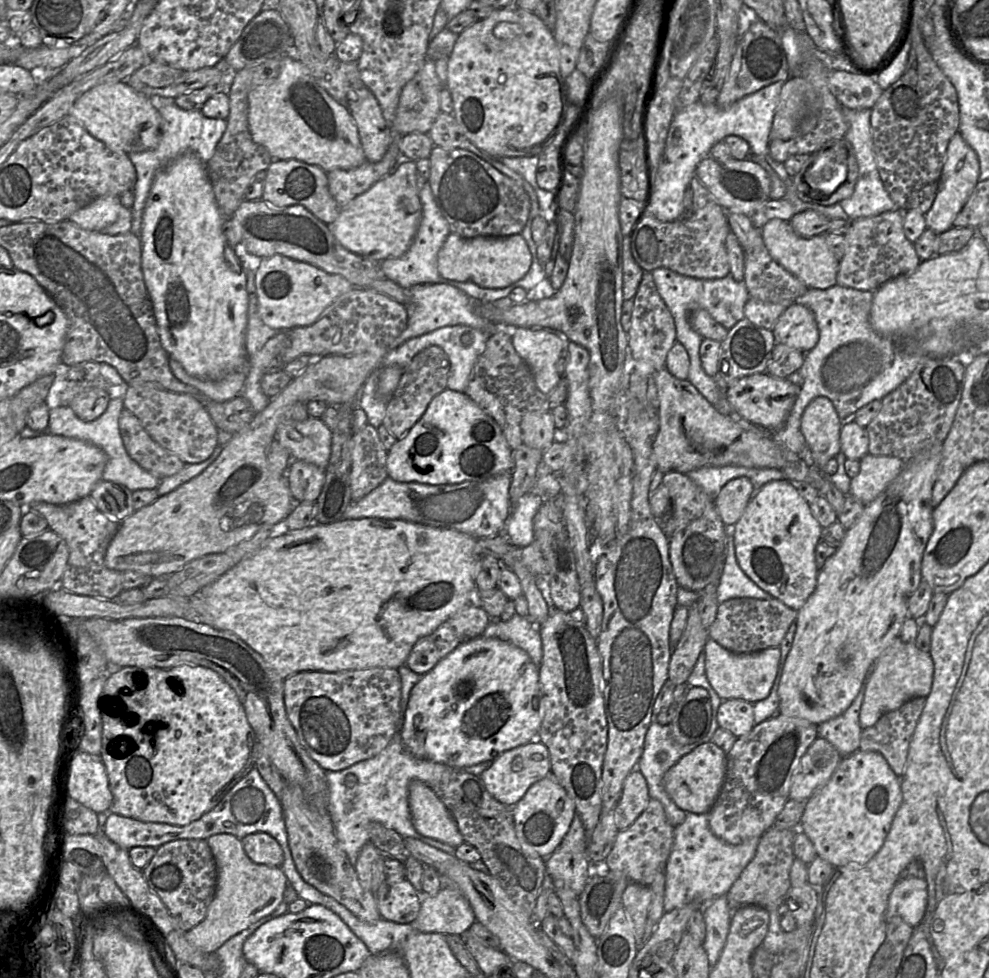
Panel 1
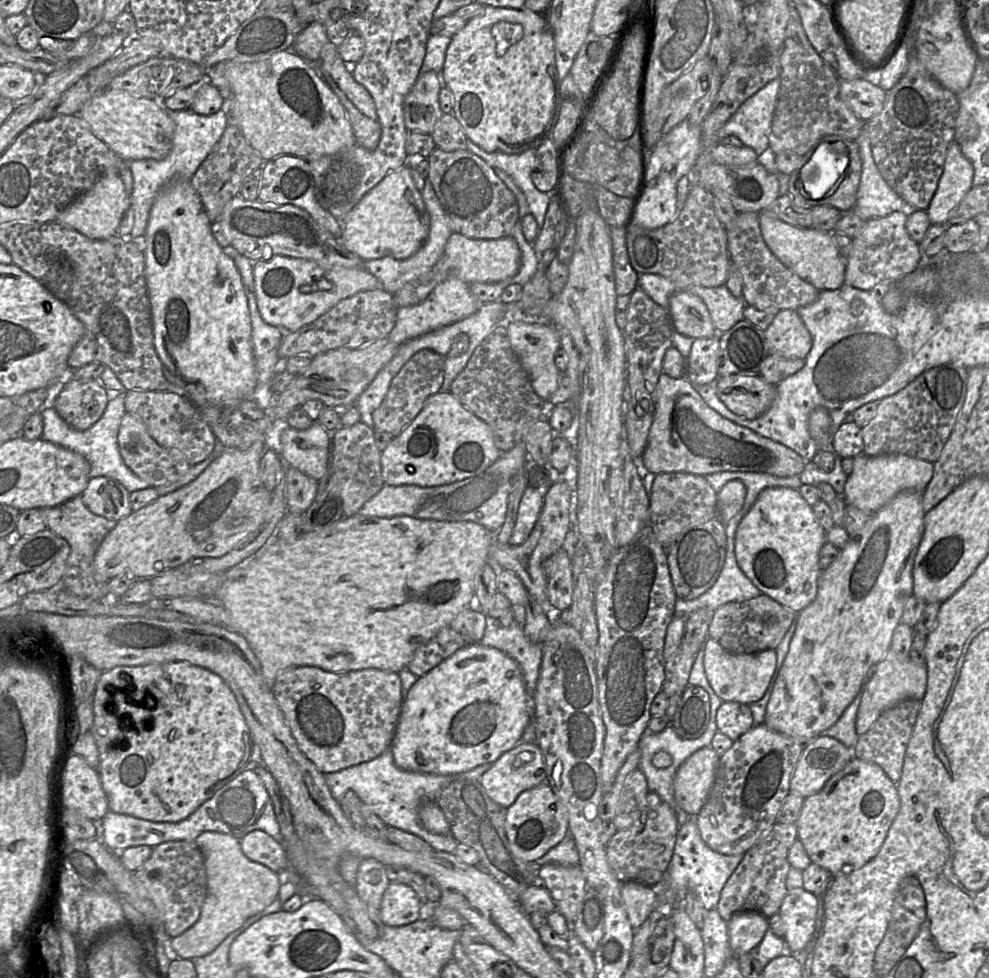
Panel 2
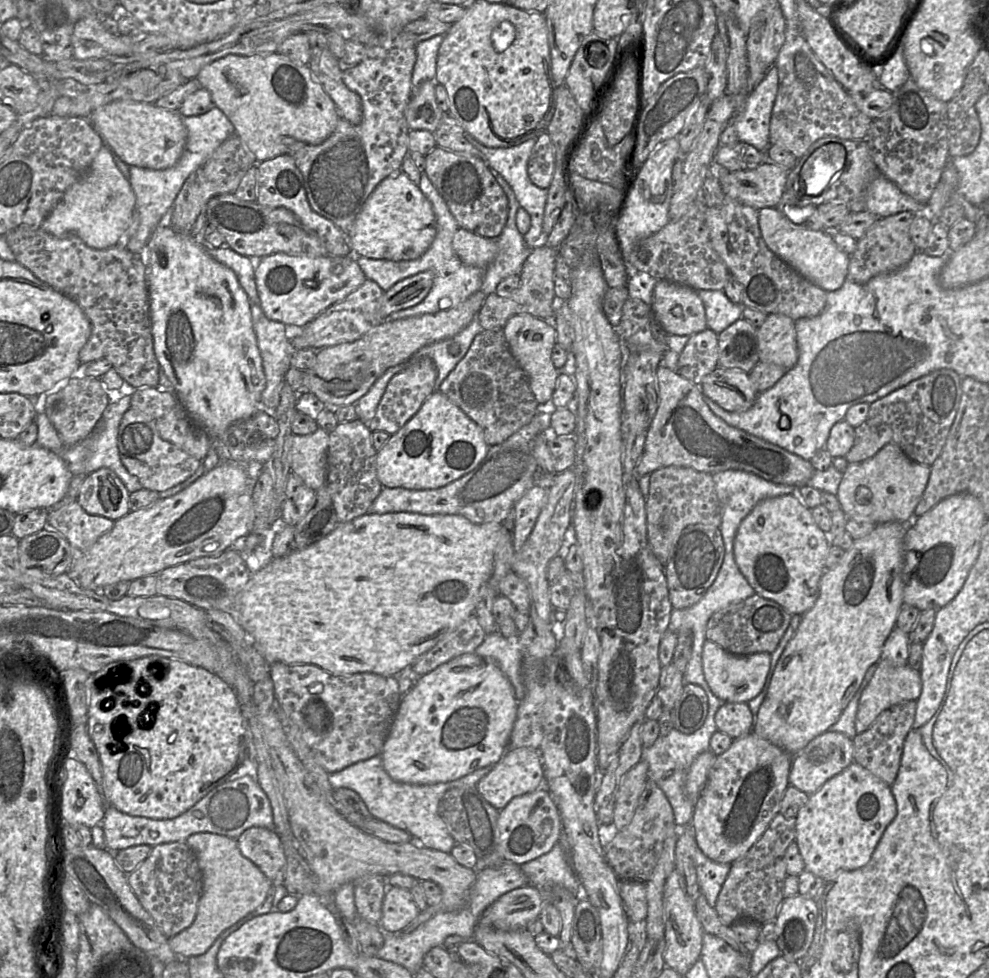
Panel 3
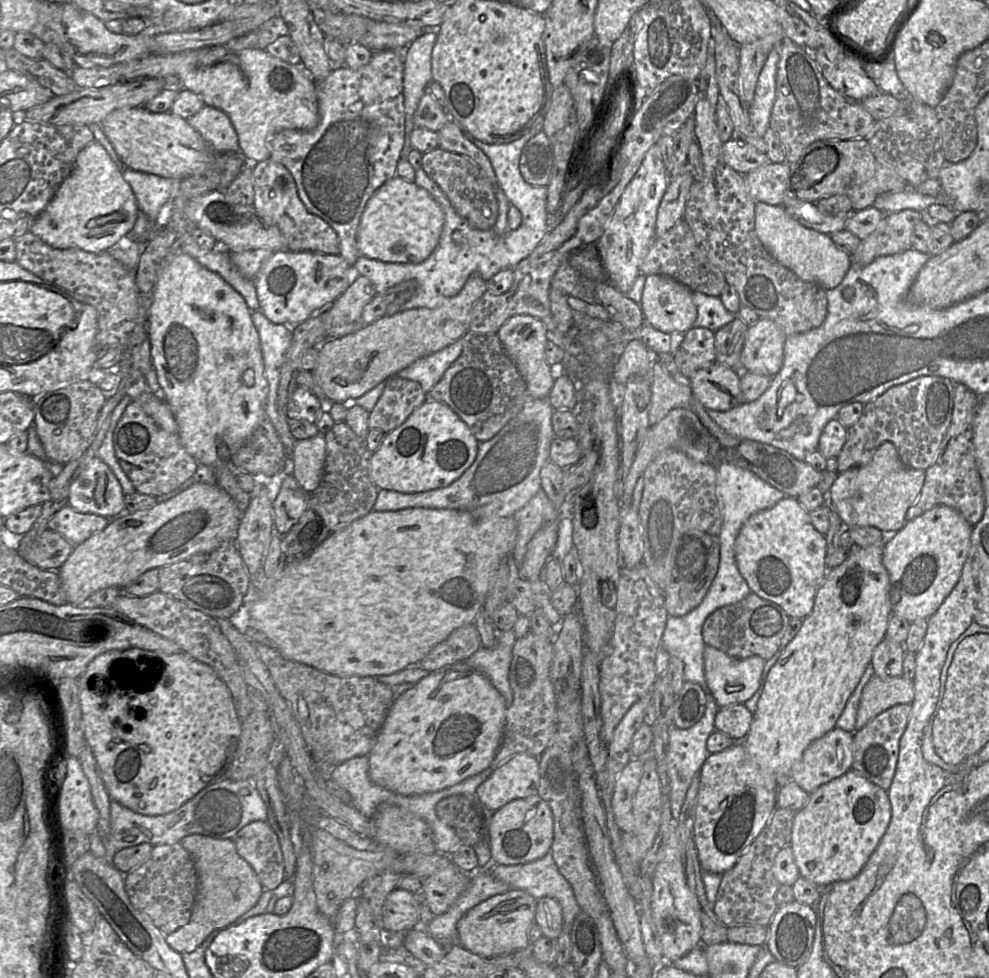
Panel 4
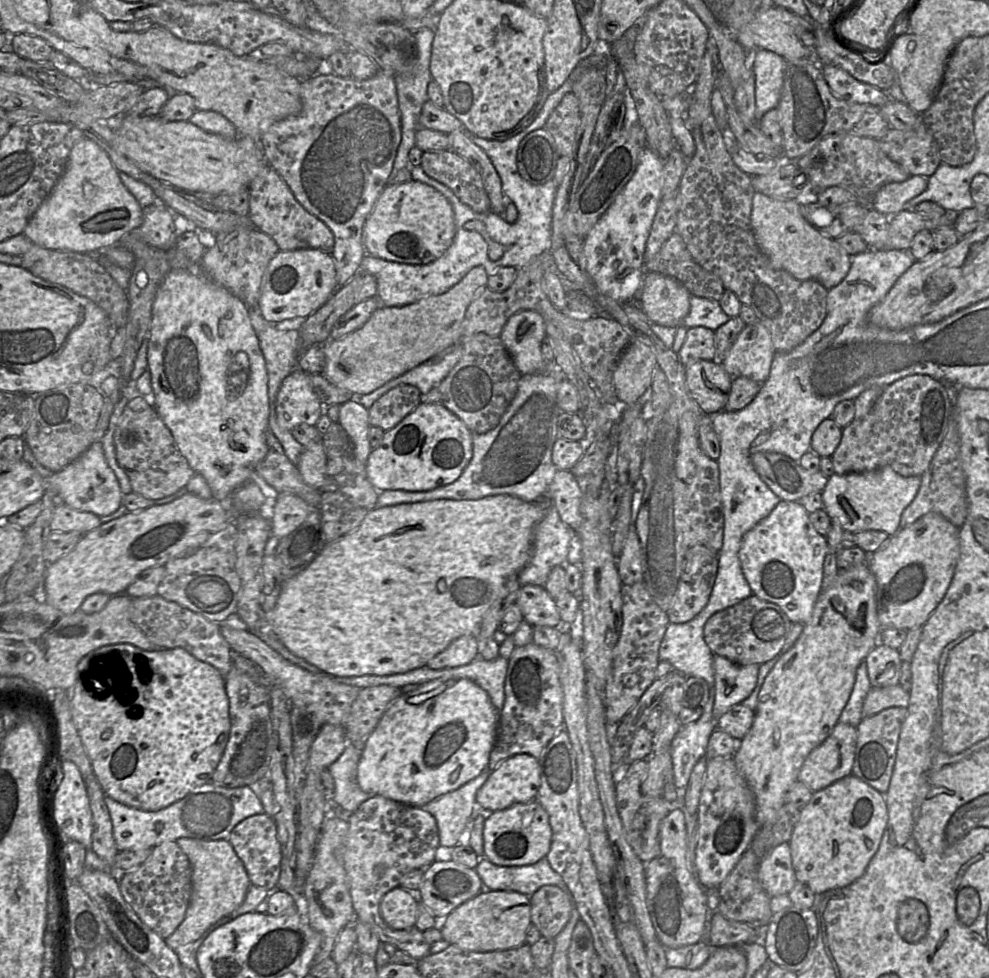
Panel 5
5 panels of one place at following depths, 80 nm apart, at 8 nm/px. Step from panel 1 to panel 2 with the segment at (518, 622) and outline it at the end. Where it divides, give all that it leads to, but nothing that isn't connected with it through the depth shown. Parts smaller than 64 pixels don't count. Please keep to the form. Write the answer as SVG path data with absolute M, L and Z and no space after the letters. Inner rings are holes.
M515 621L508 627L486 627L479 643L513 658L521 668L528 696L533 696L542 662L542 644L532 642Z

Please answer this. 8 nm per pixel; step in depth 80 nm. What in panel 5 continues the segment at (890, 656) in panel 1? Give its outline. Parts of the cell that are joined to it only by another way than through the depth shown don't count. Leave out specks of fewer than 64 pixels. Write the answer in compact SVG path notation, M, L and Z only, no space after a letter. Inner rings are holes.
M899 684L876 688L871 687L862 707L862 718L867 718L890 707L905 707L909 705L910 693Z

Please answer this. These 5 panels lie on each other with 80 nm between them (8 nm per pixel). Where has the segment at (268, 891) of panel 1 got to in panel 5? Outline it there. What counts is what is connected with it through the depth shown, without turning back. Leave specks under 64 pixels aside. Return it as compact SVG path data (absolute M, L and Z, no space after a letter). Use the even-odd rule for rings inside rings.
M180 838L178 846L191 865L191 893L184 919L175 931L164 939L174 950L197 940L212 924L233 912L244 900L250 881L241 859L229 840Z

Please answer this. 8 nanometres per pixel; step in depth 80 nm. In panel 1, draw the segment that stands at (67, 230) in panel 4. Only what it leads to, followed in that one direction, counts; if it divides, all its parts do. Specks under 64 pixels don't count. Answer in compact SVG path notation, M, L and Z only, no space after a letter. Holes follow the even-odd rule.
M105 195L74 212L68 220L85 230L102 231L118 219L122 208L120 197Z

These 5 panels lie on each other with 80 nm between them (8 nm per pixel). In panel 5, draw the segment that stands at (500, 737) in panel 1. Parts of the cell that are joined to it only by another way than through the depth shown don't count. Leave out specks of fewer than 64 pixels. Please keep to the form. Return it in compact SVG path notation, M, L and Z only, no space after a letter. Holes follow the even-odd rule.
M435 679L420 684L416 690L401 693L360 746L359 787L371 796L381 795L415 807L422 807L434 798L458 789L486 768L497 736L499 713L487 692L468 679Z

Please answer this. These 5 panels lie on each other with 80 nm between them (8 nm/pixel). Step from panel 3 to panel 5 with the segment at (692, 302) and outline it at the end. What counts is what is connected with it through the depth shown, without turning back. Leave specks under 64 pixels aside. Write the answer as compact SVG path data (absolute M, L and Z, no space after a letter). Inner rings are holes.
M646 272L639 307L652 324L678 328L690 311L690 292L676 279Z

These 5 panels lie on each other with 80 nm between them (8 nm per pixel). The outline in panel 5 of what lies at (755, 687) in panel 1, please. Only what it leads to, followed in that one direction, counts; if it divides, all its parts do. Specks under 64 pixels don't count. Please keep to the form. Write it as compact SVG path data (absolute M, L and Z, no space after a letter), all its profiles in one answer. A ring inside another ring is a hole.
M713 655L715 720L750 696L757 684L759 666L741 666L722 656Z

